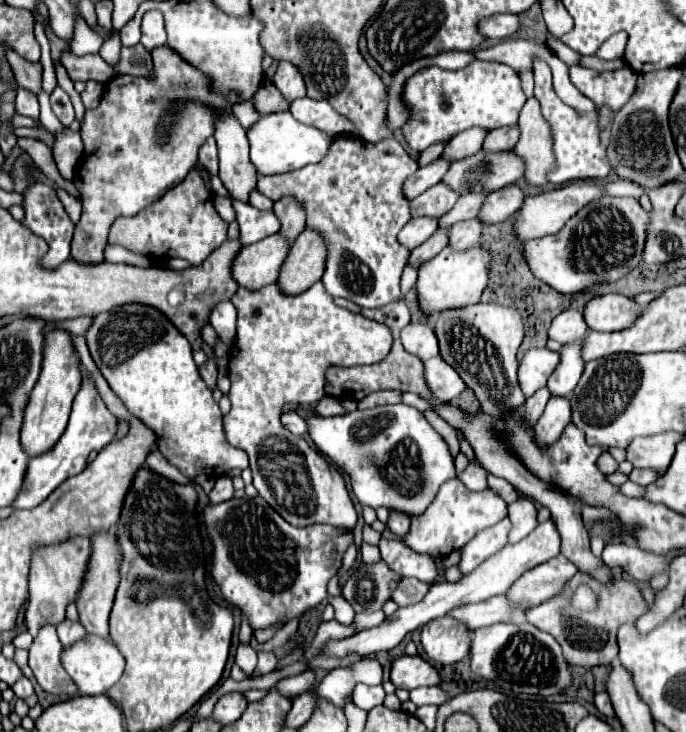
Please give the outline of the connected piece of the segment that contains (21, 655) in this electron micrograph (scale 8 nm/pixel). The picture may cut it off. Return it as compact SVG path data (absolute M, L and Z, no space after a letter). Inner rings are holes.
M16 649L16 655L14 655L14 661L16 661L16 665L22 669L22 673L28 677L28 679L32 679L32 671L30 671L30 667L28 667L28 651L22 651L22 649Z

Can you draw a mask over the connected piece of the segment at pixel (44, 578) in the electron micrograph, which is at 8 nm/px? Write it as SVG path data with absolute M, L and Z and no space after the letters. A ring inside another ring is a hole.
M74 539L72 543L62 543L60 547L36 549L36 557L32 557L30 605L26 609L26 627L32 637L38 635L42 625L58 625L66 619L66 607L78 599L78 591L86 579L90 555L90 539Z

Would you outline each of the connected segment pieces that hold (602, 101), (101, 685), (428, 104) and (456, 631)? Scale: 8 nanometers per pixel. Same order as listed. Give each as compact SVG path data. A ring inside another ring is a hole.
M580 65L570 67L570 79L572 83L596 103L596 107L608 107L614 113L628 103L628 99L634 95L638 73L630 67L624 67L620 71L604 71L598 73L594 69L586 69Z
M86 635L82 643L76 643L76 647L64 649L62 665L72 681L76 681L76 685L80 687L80 695L106 695L108 689L118 683L124 671L124 657L116 649L116 645L104 639L96 639L96 635Z
M474 61L460 71L444 71L428 67L406 81L404 103L412 111L412 119L402 127L408 145L414 151L424 151L432 143L450 139L468 127L496 129L518 123L518 113L526 103L518 73L502 63Z
M438 617L422 627L422 647L428 659L440 665L454 665L468 657L470 635L466 627L452 623L450 617Z

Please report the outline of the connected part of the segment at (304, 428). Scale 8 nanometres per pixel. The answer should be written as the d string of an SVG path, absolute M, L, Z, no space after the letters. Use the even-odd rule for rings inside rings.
M296 411L284 413L284 415L282 415L282 423L284 423L284 427L286 427L290 433L294 433L294 435L306 435L306 433L308 433L308 421L306 421L306 417L298 415Z

